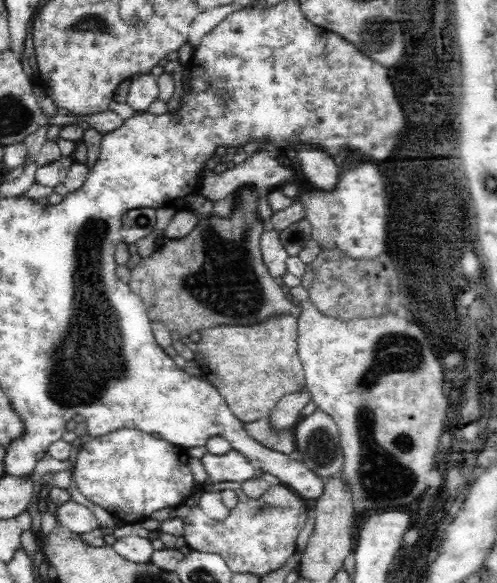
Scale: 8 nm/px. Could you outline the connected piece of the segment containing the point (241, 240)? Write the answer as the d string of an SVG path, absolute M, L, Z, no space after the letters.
M250 186L241 187L238 189L236 206L228 218L218 218L213 213L202 216L184 238L166 238L162 248L155 247L149 257L131 269L129 289L141 298L150 322L160 321L168 331L188 337L194 332L200 333L216 326L254 326L280 314L298 316L301 313L299 307L289 300L288 294L276 283L262 260L260 238L265 227L255 213L256 201Z

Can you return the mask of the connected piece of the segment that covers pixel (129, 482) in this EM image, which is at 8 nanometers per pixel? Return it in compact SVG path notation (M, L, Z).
M124 427L94 437L90 442L82 444L77 454L76 464L73 470L70 470L71 484L74 484L96 506L105 508L114 518L124 523L138 523L148 519L156 510L178 507L178 504L183 504L182 500L186 501L190 497L192 488L198 487L190 472L188 457L184 447L176 446L164 437L155 438L144 431Z

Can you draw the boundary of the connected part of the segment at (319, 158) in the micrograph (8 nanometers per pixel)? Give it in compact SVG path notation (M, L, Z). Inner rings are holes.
M306 146L296 148L302 179L306 178L317 190L331 192L336 188L341 168L322 150L312 150L310 146L308 146L308 150L304 150L304 148Z

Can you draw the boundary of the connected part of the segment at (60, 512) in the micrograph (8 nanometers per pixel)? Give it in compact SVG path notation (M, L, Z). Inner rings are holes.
M72 499L64 502L55 512L56 521L76 535L84 535L99 528L98 519L85 505Z

